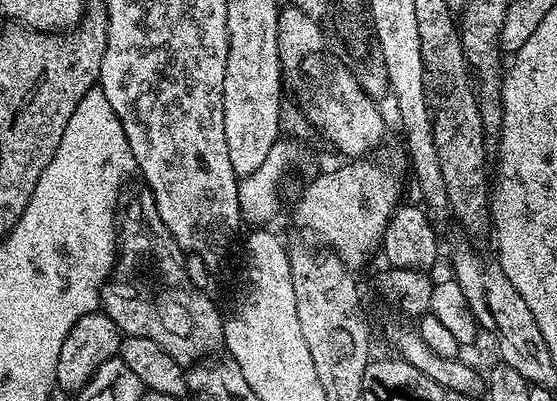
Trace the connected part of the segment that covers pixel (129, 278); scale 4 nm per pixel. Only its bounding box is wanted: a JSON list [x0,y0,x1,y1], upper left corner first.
[100,188,224,368]

